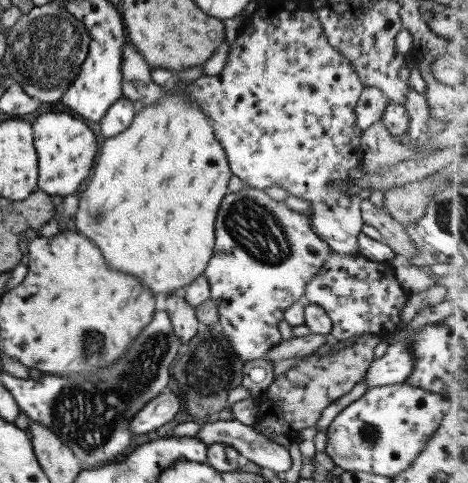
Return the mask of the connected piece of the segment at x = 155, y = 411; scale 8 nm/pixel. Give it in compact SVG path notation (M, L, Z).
M171 386L165 387L155 398L149 399L131 419L129 430L133 434L145 434L163 426L174 416L181 402Z

